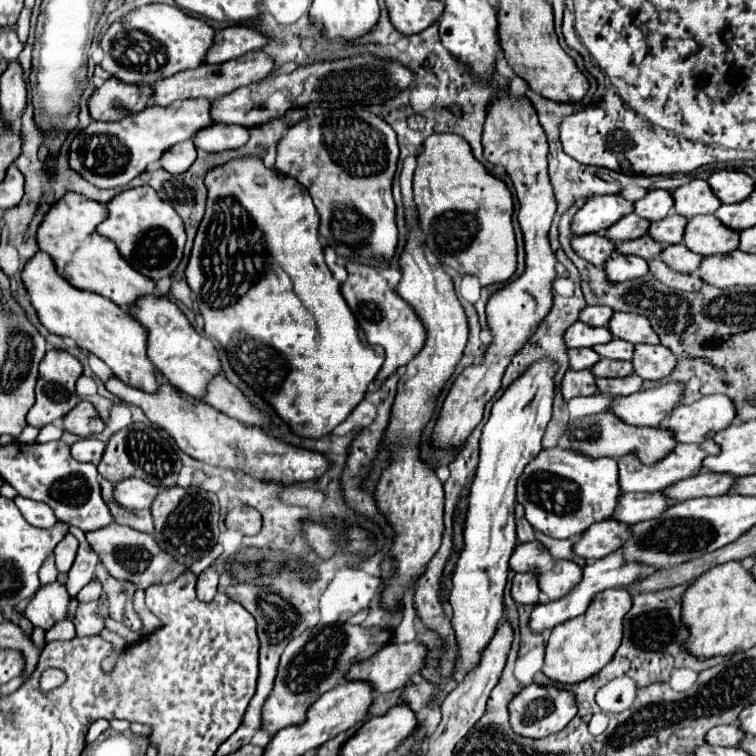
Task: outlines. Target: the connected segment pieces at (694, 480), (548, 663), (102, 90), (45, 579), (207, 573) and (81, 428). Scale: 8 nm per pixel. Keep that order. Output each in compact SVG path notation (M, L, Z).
M699 473L689 479L681 479L663 489L663 495L669 501L685 501L693 497L719 497L729 491L733 485L733 475L709 475Z
M606 589L593 597L589 609L575 617L565 621L565 625L555 627L547 639L547 651L545 651L545 665L543 673L561 685L573 685L581 683L595 673L599 673L615 655L621 635L623 635L623 615L632 606L632 597L626 589Z
M109 77L95 93L89 97L89 113L99 121L123 119L133 111L141 111L147 105L149 89L139 85L121 83L117 77Z
M49 555L49 557L45 559L45 563L41 565L38 575L41 584L51 583L51 581L57 579L59 571L57 571L57 567L55 567L55 559L53 559L53 555Z
M209 567L205 569L199 579L197 579L197 597L205 603L211 603L213 597L217 595L217 579L219 579L219 573L215 567Z
M81 401L77 403L75 409L71 409L65 417L63 417L63 425L69 433L75 433L79 437L93 437L99 435L107 423L99 417L97 409L89 403L89 401Z

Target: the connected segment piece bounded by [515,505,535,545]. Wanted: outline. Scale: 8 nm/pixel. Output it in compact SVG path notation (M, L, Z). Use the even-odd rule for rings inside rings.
M517 505L517 511L515 511L515 519L517 519L517 543L529 543L529 541L535 541L535 531L533 527L529 525L529 521L523 517L523 507Z

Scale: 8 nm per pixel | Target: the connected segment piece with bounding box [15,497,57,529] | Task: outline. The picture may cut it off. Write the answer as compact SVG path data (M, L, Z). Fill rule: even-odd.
M17 497L15 499L19 511L23 513L23 517L31 523L31 525L37 525L37 527L53 527L57 523L57 517L53 515L51 507L45 505L45 503L37 503L33 499L25 499L25 497Z

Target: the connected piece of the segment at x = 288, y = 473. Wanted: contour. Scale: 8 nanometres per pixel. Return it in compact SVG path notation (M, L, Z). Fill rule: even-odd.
M111 377L105 383L105 387L117 399L141 407L151 423L165 429L177 441L181 451L185 451L193 459L203 461L207 465L227 467L227 469L239 471L239 473L253 475L257 479L269 479L269 481L285 483L285 485L319 479L329 467L329 463L325 461L325 457L321 453L313 453L313 451L305 451L305 449L287 445L275 437L265 435L259 427L243 425L241 421L227 417L227 415L215 411L213 407L207 407L207 403L193 399L193 397L185 395L183 391L177 391L177 387L173 387L167 381L159 383L155 393L131 389L125 383L121 383L117 377Z

